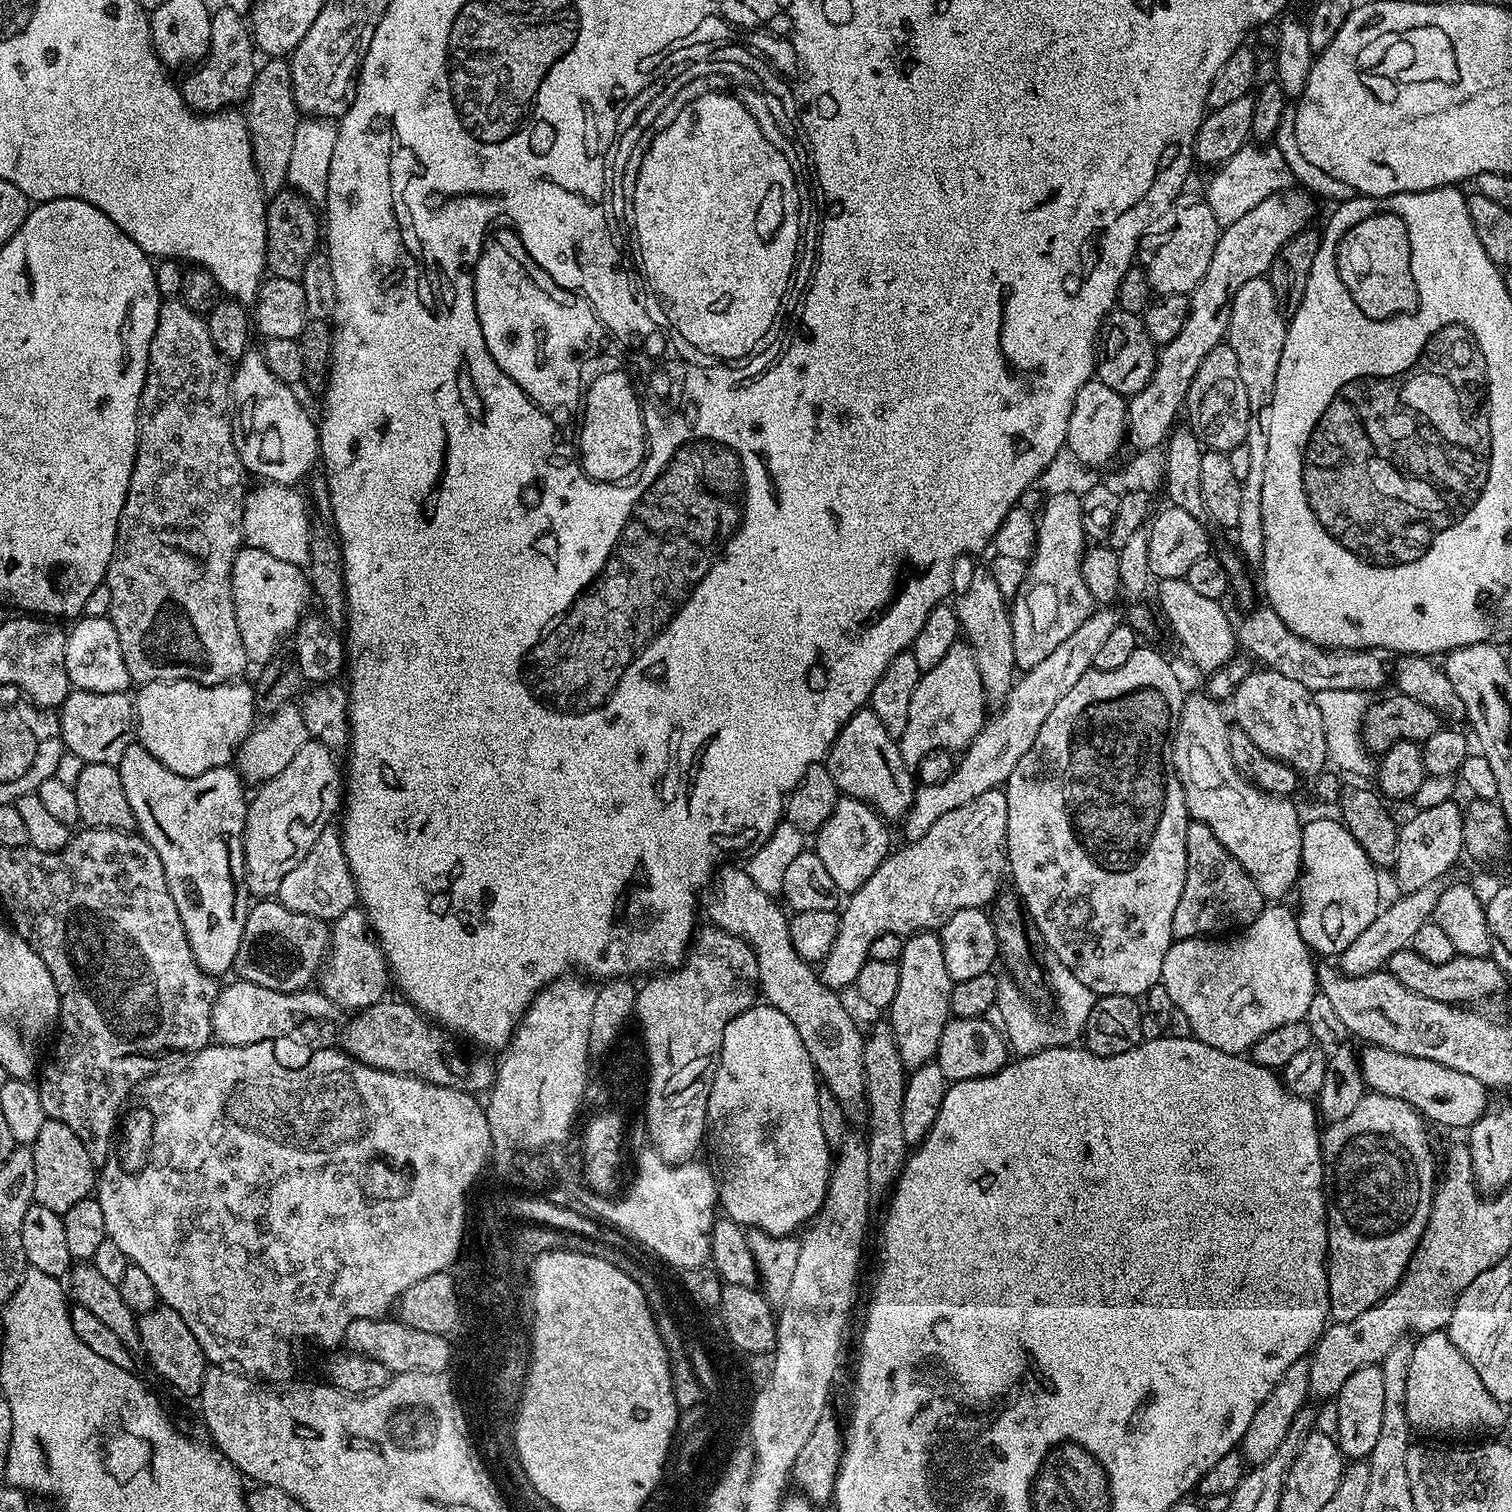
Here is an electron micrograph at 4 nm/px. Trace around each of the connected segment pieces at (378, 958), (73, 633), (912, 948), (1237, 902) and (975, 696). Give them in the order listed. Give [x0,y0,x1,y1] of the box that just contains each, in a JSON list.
[[318,906,390,1010],[66,616,134,694],[886,931,954,1070],[1173,823,1266,940],[898,642,986,770]]

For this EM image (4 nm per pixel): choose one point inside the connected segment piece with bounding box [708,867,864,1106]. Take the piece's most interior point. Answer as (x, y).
(787, 982)

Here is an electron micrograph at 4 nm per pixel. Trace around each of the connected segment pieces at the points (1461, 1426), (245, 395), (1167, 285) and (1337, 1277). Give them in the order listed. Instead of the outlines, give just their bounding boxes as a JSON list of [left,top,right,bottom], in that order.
[[1406,1331,1506,1438],[232,350,320,486],[1138,190,1222,296],[1322,1091,1434,1323]]

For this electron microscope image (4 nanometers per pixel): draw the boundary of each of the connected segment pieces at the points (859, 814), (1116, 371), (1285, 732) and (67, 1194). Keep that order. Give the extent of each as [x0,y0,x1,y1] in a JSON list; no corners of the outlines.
[[814,795,890,894],[1095,308,1158,398],[1230,670,1329,774],[31,1119,98,1213]]

